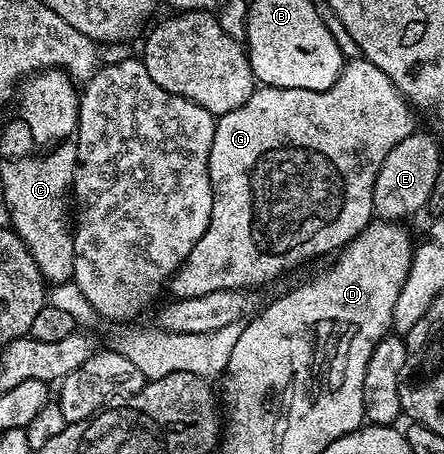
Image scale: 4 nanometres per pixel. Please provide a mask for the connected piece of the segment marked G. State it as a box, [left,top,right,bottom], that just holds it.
[169,59,417,300]

